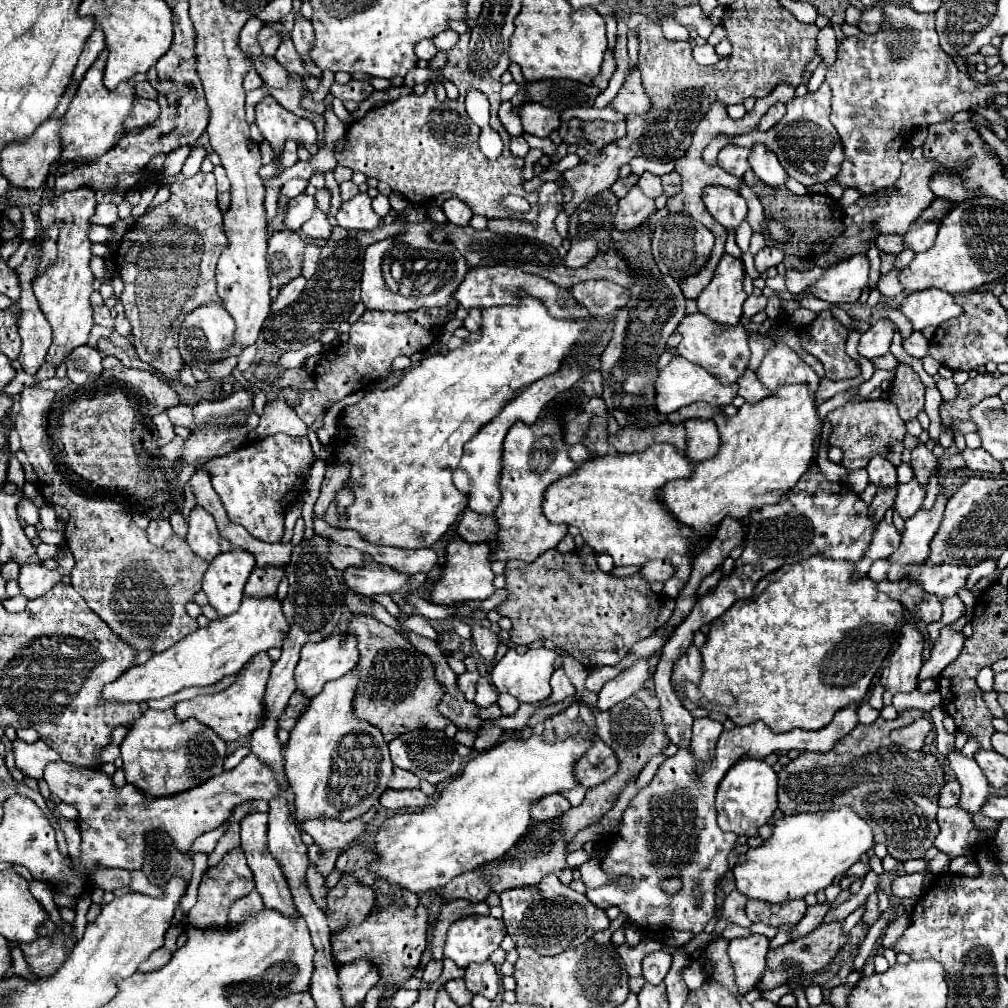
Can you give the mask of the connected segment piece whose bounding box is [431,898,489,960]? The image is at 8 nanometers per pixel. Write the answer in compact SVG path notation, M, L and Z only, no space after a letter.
M451 900L441 908L439 920L433 928L433 940L431 940L431 950L433 950L433 958L435 960L443 960L443 944L445 944L445 936L449 926L463 918L463 916L471 916L471 914L489 914L489 904L487 902L471 902L471 900Z

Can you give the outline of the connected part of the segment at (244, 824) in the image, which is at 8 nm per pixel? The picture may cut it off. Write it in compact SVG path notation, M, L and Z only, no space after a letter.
M253 812L253 814L247 814L243 820L241 820L241 848L245 850L245 856L247 856L247 864L249 868L253 870L253 876L255 876L255 888L259 890L259 894L263 896L263 904L271 910L277 910L285 916L293 916L295 912L295 904L293 904L293 898L291 898L291 890L289 890L289 884L285 880L285 874L281 870L281 864L273 858L273 854L269 852L267 848L267 814L263 812Z

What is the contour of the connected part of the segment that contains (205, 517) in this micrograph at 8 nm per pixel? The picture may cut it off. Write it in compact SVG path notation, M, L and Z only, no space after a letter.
M195 506L189 516L189 532L187 532L187 544L191 546L191 550L199 558L211 562L215 554L219 554L219 538L221 534L217 530L213 516L201 506Z

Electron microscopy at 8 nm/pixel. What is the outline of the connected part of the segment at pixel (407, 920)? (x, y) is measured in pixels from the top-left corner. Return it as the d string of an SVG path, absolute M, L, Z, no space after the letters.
M389 904L385 908L367 914L359 926L345 926L343 930L331 932L333 956L339 964L347 964L363 956L371 958L379 966L381 976L387 980L383 998L391 998L397 984L411 978L413 972L417 970L421 954L427 946L427 928L429 928L429 910L425 904L419 904L417 908Z

